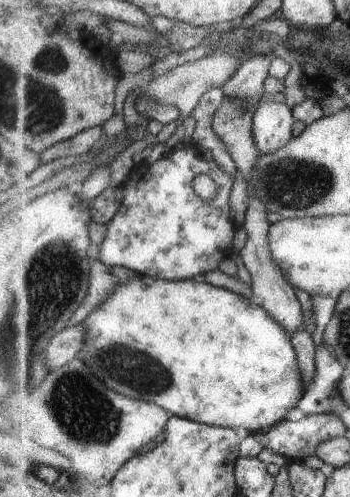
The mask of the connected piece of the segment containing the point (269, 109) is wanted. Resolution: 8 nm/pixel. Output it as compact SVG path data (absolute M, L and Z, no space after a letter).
M261 101L254 116L254 139L262 154L280 151L293 139L293 109L279 101Z

